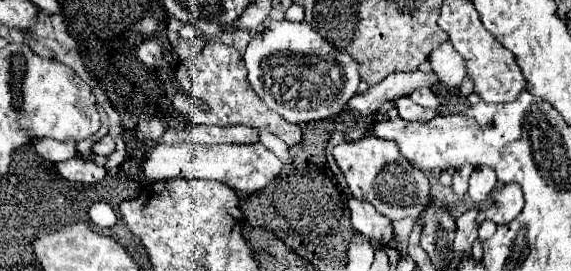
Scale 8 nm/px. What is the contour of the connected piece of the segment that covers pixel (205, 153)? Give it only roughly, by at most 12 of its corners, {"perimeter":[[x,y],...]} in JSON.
{"perimeter":[[261,143],[157,145],[151,183],[191,177],[263,189],[283,163]]}

